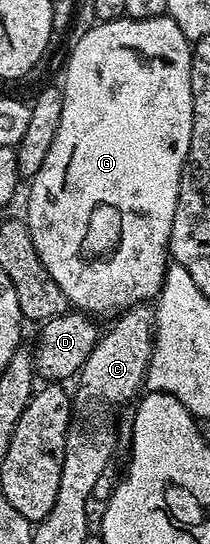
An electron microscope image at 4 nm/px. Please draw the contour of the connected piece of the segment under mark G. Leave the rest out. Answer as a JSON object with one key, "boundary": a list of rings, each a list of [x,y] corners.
{"boundary":[[[153,16],[147,20],[103,20],[95,23],[88,34],[75,39],[74,49],[68,52],[64,64],[66,81],[60,84],[62,89],[62,113],[60,114],[60,130],[56,130],[56,138],[52,138],[52,150],[48,150],[48,158],[44,158],[44,166],[29,181],[28,195],[34,199],[34,208],[42,204],[42,200],[70,200],[70,204],[46,204],[46,208],[62,208],[62,264],[58,264],[58,272],[52,274],[64,290],[67,301],[77,311],[102,316],[105,312],[121,314],[136,304],[153,301],[162,291],[162,283],[166,278],[168,257],[170,256],[170,235],[174,225],[174,215],[178,205],[178,191],[182,185],[182,174],[188,163],[190,143],[192,142],[192,126],[194,125],[194,103],[192,102],[192,51],[191,41],[176,26],[169,16]]]}

